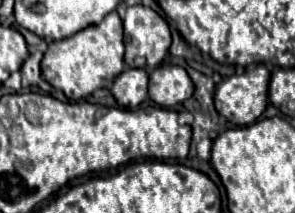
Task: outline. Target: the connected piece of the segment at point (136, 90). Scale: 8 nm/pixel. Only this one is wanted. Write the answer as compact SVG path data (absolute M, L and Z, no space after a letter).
M128 68L114 80L110 90L120 106L134 110L148 96L148 80L150 76L146 70Z

